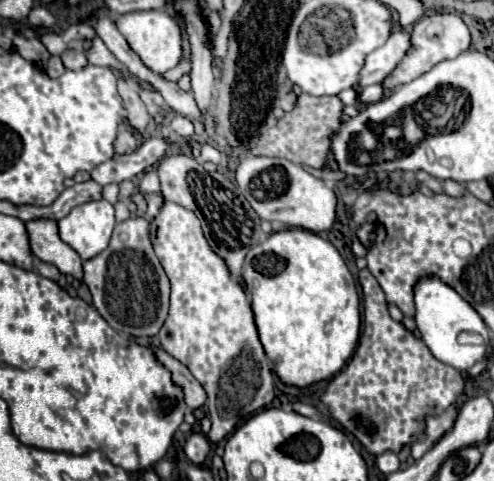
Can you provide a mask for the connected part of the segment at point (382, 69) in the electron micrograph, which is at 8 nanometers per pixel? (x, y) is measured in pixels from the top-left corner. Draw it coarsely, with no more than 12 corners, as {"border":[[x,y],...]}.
{"border":[[410,32],[366,56],[358,86],[380,84],[406,56]]}

